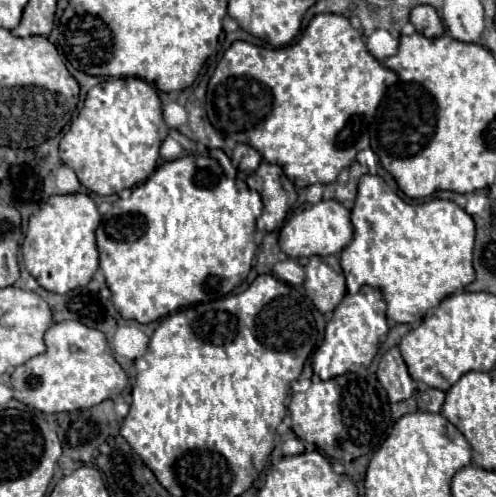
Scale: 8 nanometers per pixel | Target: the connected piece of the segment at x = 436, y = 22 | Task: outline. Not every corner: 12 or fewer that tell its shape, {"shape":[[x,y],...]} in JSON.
{"shape":[[416,5],[410,23],[426,37],[444,35],[432,5]]}

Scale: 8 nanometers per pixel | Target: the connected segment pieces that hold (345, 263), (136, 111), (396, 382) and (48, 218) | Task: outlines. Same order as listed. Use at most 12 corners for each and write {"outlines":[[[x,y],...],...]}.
{"outlines":[[[362,175],[347,291],[390,324],[474,281],[474,221]],[[137,77],[88,91],[62,163],[98,195],[146,181],[168,135]],[[398,347],[382,355],[376,375],[394,403],[412,397],[410,377]],[[52,195],[30,217],[21,259],[48,291],[98,269],[96,203]]]}

